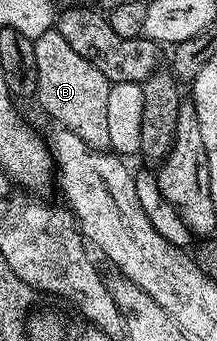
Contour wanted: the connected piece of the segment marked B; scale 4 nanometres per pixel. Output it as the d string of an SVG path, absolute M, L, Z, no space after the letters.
M55 28L46 30L34 40L34 55L38 59L38 87L35 100L40 100L40 105L53 117L61 129L69 129L82 143L92 149L107 150L110 146L110 126L106 124L106 99L110 99L112 85Z

